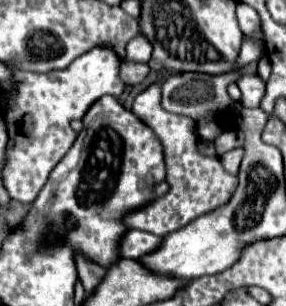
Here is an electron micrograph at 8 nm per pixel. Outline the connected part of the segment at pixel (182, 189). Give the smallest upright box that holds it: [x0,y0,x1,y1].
[123,86,238,236]

